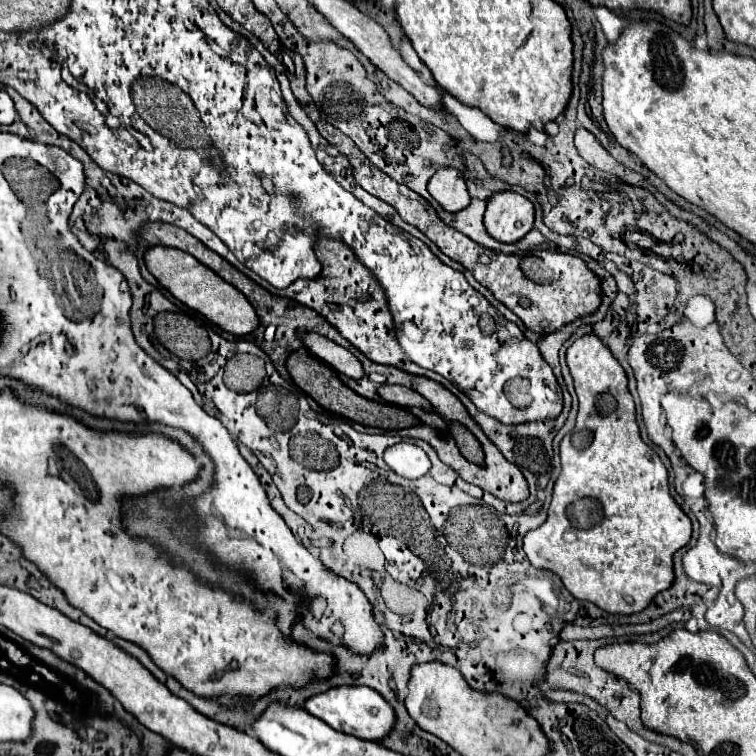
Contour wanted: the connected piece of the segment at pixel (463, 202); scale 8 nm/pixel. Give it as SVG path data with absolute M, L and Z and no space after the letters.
M450 167L438 169L428 181L428 191L450 213L462 211L466 205L470 205L466 181L462 173L458 173L458 169Z

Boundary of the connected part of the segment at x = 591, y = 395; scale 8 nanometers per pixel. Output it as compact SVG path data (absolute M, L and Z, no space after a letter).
M582 335L578 337L566 351L566 361L568 361L568 367L570 367L570 373L574 377L574 387L576 387L576 395L578 395L578 403L580 403L580 409L578 409L578 417L576 417L576 427L562 439L560 443L560 461L562 461L562 471L560 471L560 477L556 479L554 483L554 497L552 497L552 503L550 503L550 509L548 509L548 519L546 523L542 523L538 529L532 529L526 533L524 537L524 553L528 555L532 567L538 567L538 569L550 569L554 571L564 587L576 597L576 599L582 599L582 601L590 601L594 605L598 605L600 609L604 611L610 611L610 613L622 613L622 615L630 615L630 613L638 613L642 609L648 607L648 603L652 601L654 595L658 595L660 591L668 589L672 579L674 579L674 571L672 571L672 555L684 547L688 541L690 541L690 535L692 535L692 523L688 519L688 515L678 507L678 503L672 499L670 495L670 489L668 489L668 471L662 463L662 459L658 457L658 453L654 453L640 437L640 431L638 431L638 425L636 425L636 413L634 413L634 399L628 391L628 377L626 377L626 371L622 369L622 365L616 361L616 357L612 355L612 351L594 335Z

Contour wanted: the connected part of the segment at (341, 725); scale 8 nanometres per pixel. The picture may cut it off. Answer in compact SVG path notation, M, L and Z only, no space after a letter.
M340 685L332 687L324 693L312 695L304 701L304 709L314 717L326 721L332 729L342 731L346 735L354 735L358 739L382 739L390 733L394 725L394 709L384 701L384 697L370 689L370 687L356 687L356 685Z

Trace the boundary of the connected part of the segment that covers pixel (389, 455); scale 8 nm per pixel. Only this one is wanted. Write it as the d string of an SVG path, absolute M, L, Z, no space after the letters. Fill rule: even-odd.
M396 443L386 449L384 461L388 467L406 479L420 479L430 471L428 455L414 443Z

